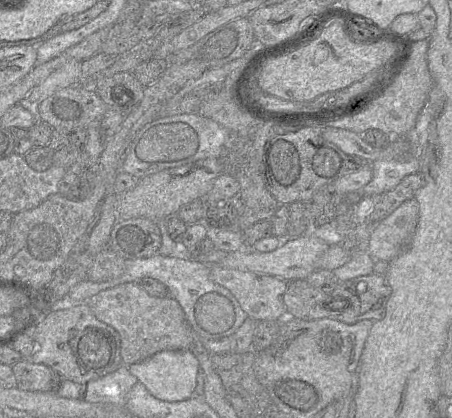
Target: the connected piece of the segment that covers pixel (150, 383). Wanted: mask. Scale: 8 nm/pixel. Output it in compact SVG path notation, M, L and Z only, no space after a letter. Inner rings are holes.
M191 350L161 351L142 362L128 366L128 369L156 399L179 402L192 397L197 383L199 362Z

